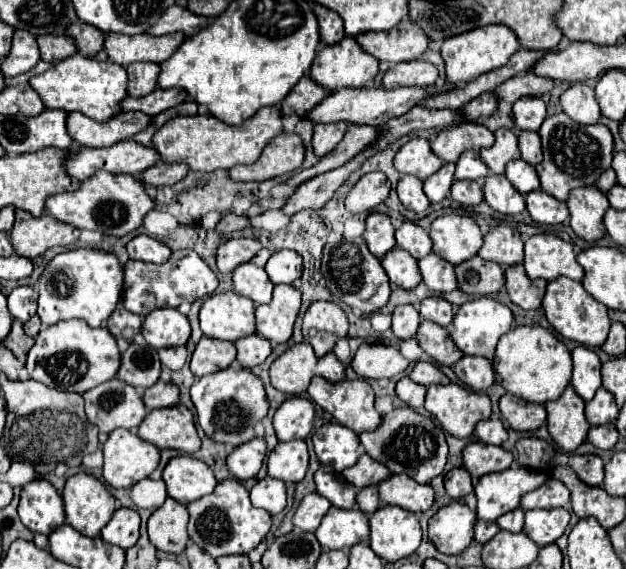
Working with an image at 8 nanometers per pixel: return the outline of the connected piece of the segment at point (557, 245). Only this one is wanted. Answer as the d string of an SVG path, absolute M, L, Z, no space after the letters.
M534 234L526 240L524 250L524 268L532 280L544 278L550 282L558 276L568 276L580 282L584 276L584 270L576 262L576 256L572 252L572 244L564 242L558 236Z

